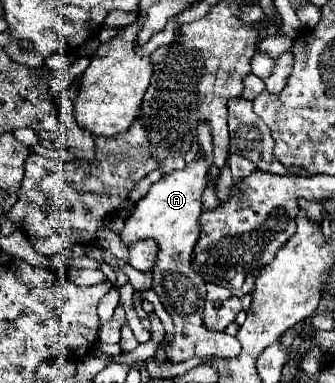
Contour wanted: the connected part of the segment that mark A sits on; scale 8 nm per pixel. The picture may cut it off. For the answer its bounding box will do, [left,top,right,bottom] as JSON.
[121,121,241,363]

